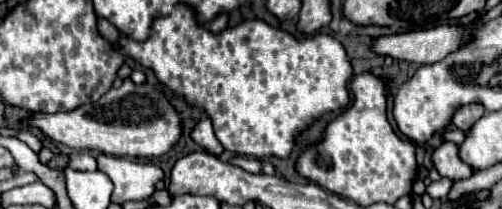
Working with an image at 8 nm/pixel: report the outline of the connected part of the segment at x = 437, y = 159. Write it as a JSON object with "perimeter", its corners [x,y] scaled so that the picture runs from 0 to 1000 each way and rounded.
{"perimeter":[[[896,675],[880,684],[873,713],[861,722],[861,780],[869,799],[869,818],[880,837],[880,847],[892,847],[900,866],[908,856],[924,856],[924,847],[936,847],[940,837],[940,809],[916,770],[912,751],[912,703]]]}

